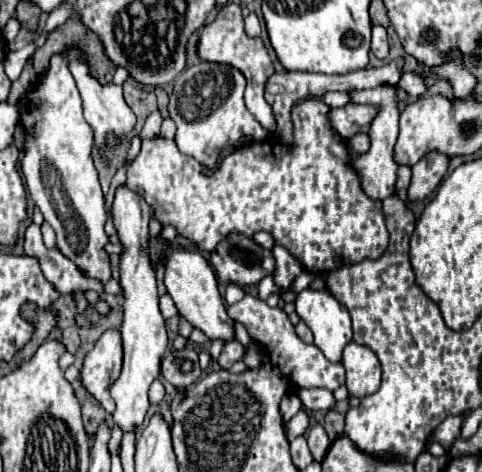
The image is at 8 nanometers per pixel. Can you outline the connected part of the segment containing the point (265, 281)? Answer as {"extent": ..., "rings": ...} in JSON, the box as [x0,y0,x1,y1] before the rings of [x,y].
{"extent":[257,275,277,301],"rings":[[[267,275],[267,277],[263,277],[261,281],[259,281],[259,285],[257,285],[257,295],[265,301],[273,291],[277,291],[277,287],[275,287],[275,283],[273,283],[273,279],[271,279],[271,275]]]}

